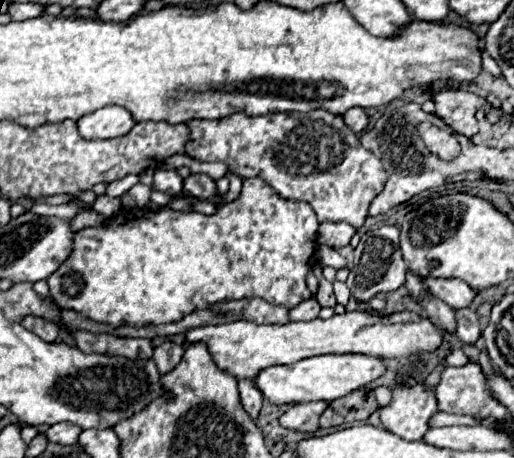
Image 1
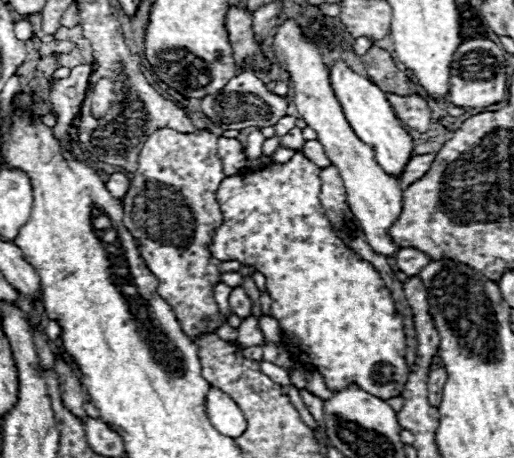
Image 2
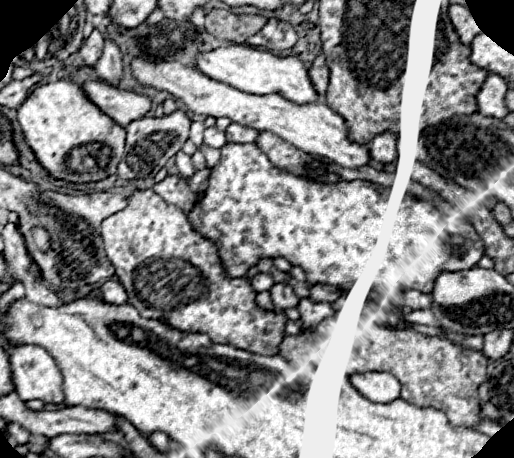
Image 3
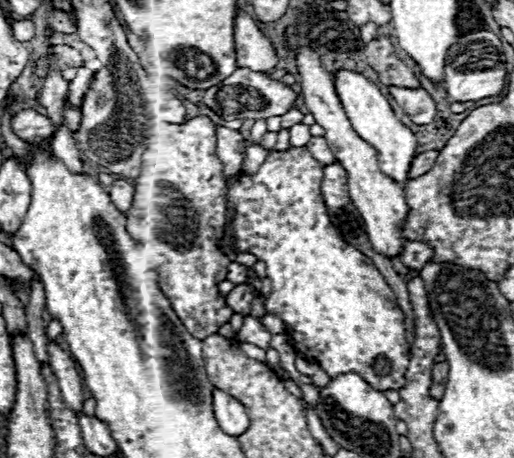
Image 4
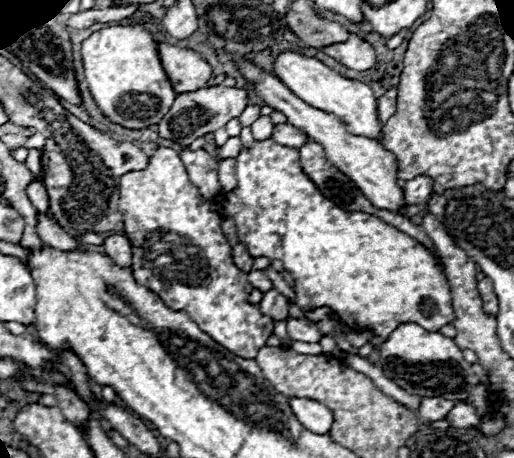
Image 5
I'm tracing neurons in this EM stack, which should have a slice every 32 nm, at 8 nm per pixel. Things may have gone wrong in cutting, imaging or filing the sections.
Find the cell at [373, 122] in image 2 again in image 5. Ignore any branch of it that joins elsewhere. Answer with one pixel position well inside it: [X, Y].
[313, 81]

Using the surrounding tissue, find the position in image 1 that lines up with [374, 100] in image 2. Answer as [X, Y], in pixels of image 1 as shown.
[328, 388]

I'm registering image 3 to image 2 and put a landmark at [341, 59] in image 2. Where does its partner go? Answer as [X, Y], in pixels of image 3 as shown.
[192, 48]

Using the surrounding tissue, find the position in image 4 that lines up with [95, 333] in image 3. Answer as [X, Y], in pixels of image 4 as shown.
[79, 210]

